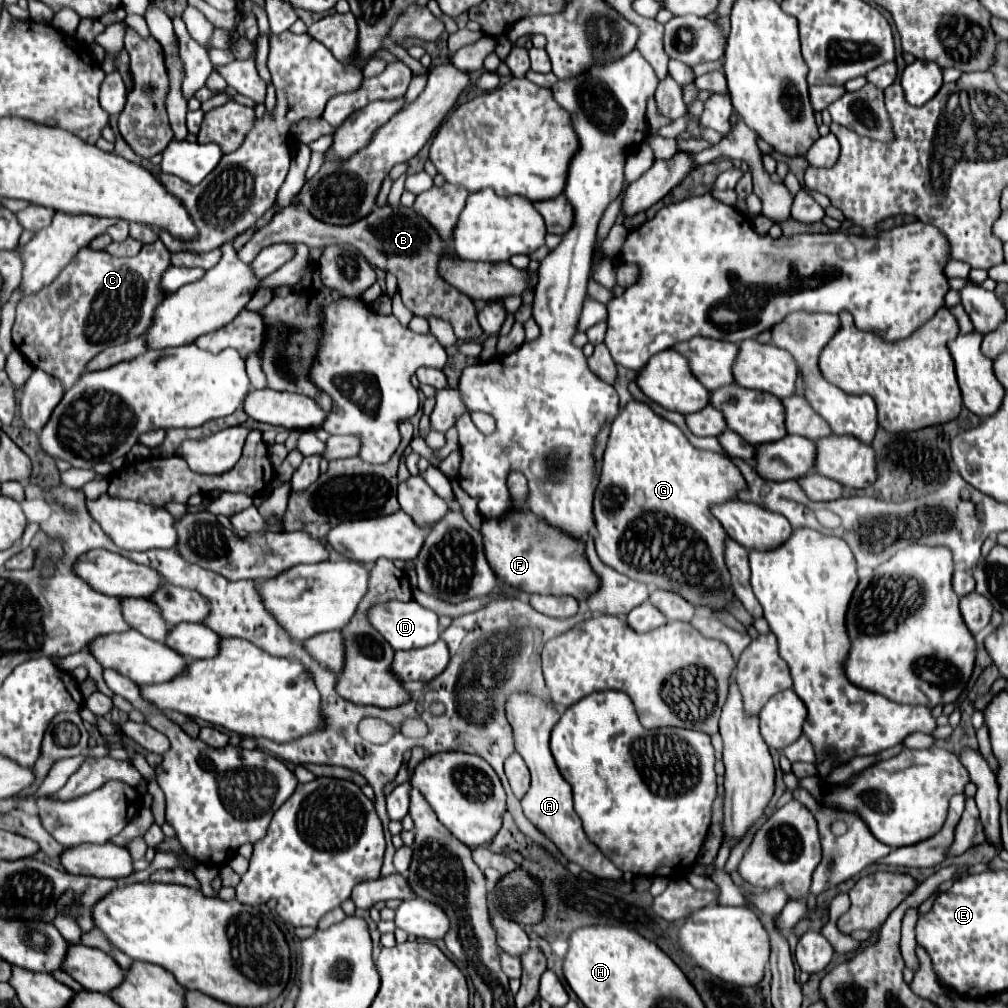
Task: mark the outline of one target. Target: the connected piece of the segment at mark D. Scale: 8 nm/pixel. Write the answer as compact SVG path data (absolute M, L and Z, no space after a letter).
M416 600L410 602L384 602L380 606L374 606L370 612L370 624L388 640L388 644L394 650L414 650L414 648L424 648L434 644L440 638L440 624L438 624L438 614L420 606Z

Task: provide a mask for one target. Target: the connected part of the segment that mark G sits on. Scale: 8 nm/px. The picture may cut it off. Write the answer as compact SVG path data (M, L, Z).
M630 400L612 424L594 492L596 552L604 564L628 578L672 590L694 606L722 610L724 604L734 598L734 592L724 564L726 532L710 514L710 504L734 498L744 486L746 482L740 470L726 454L696 450L676 424L658 416L648 404Z

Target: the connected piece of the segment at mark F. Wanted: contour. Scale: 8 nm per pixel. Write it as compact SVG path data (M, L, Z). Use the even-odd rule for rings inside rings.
M510 472L508 488L512 496L512 510L504 518L484 520L480 528L484 536L484 550L494 574L508 586L526 594L572 596L578 602L594 594L600 588L600 580L586 558L584 540L568 536L556 526L550 526L542 516L530 512L526 478L520 472Z

